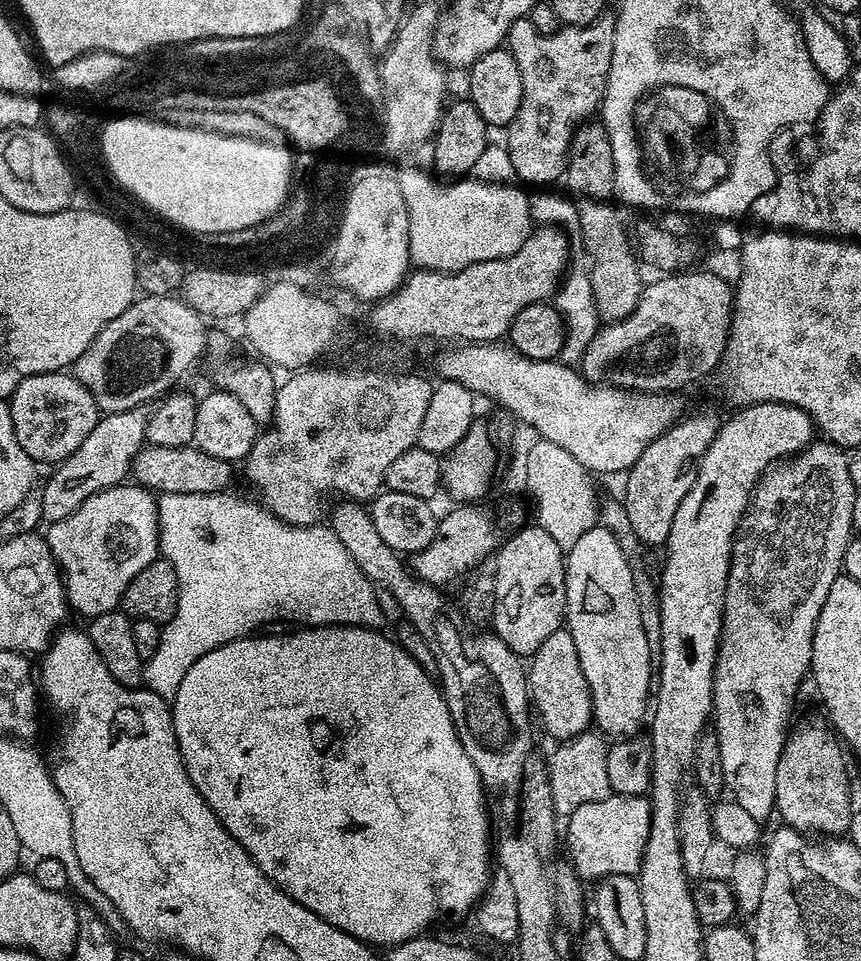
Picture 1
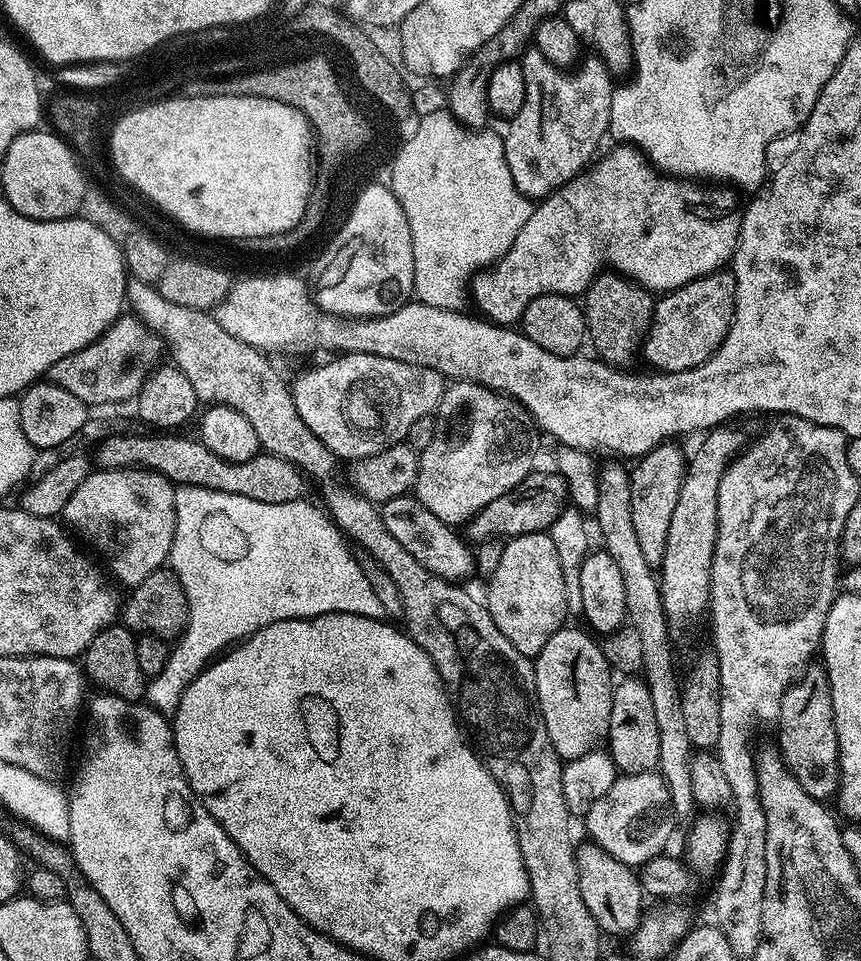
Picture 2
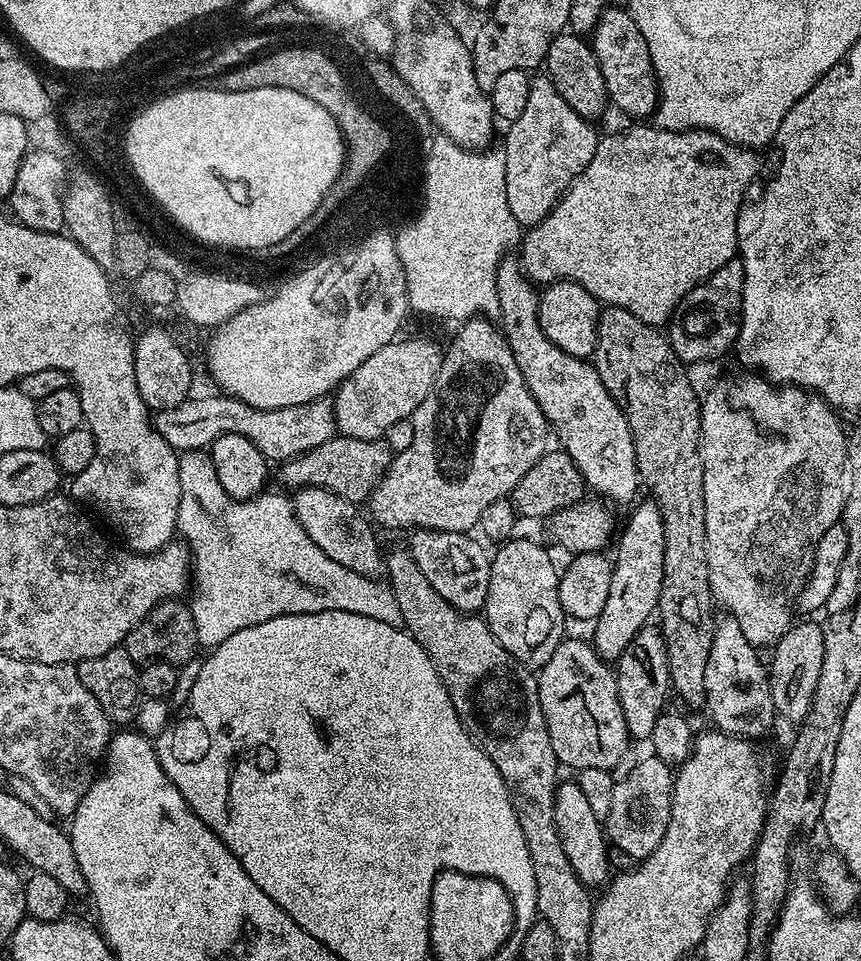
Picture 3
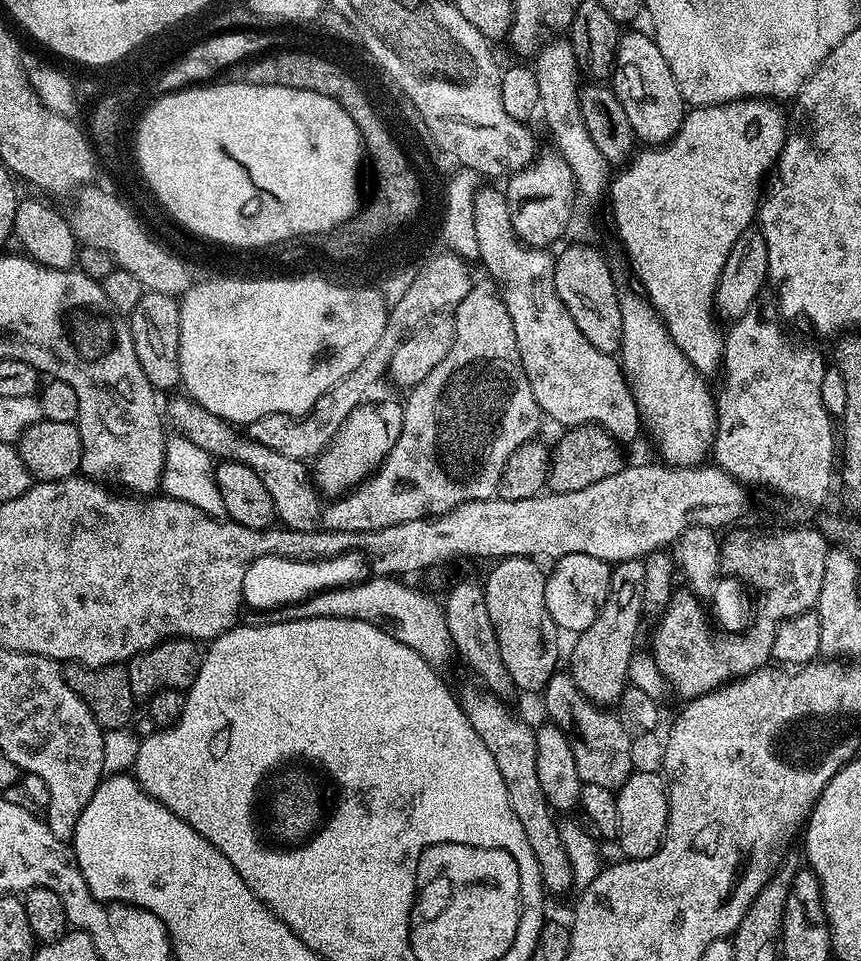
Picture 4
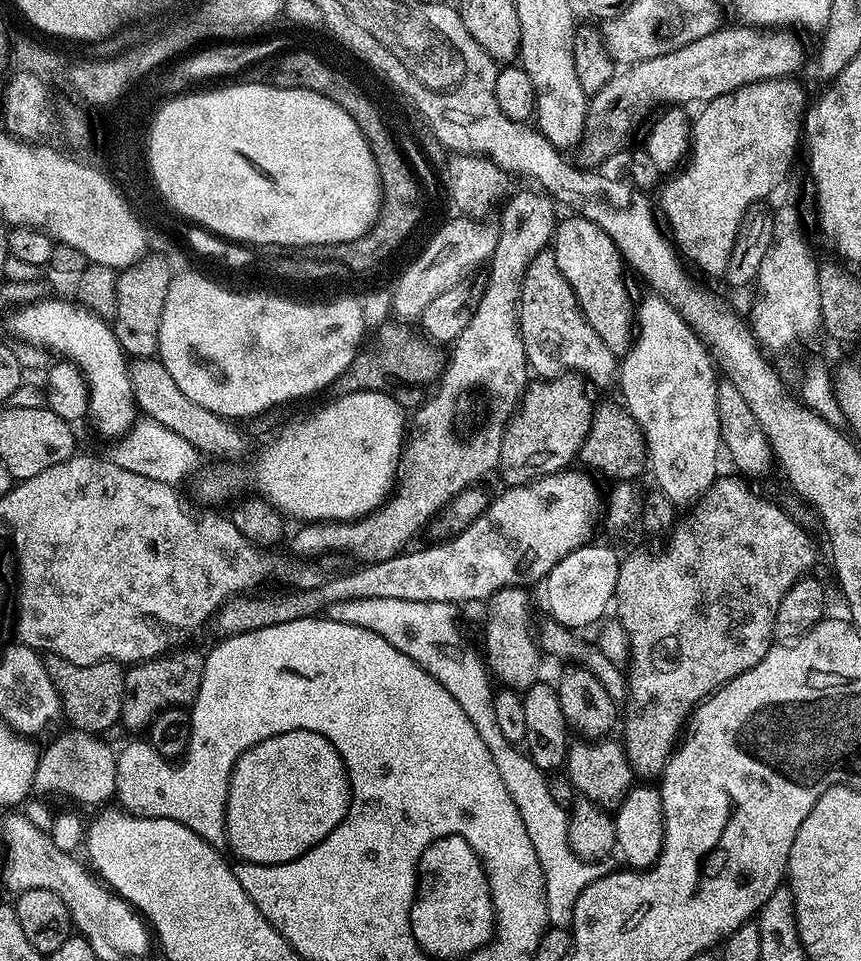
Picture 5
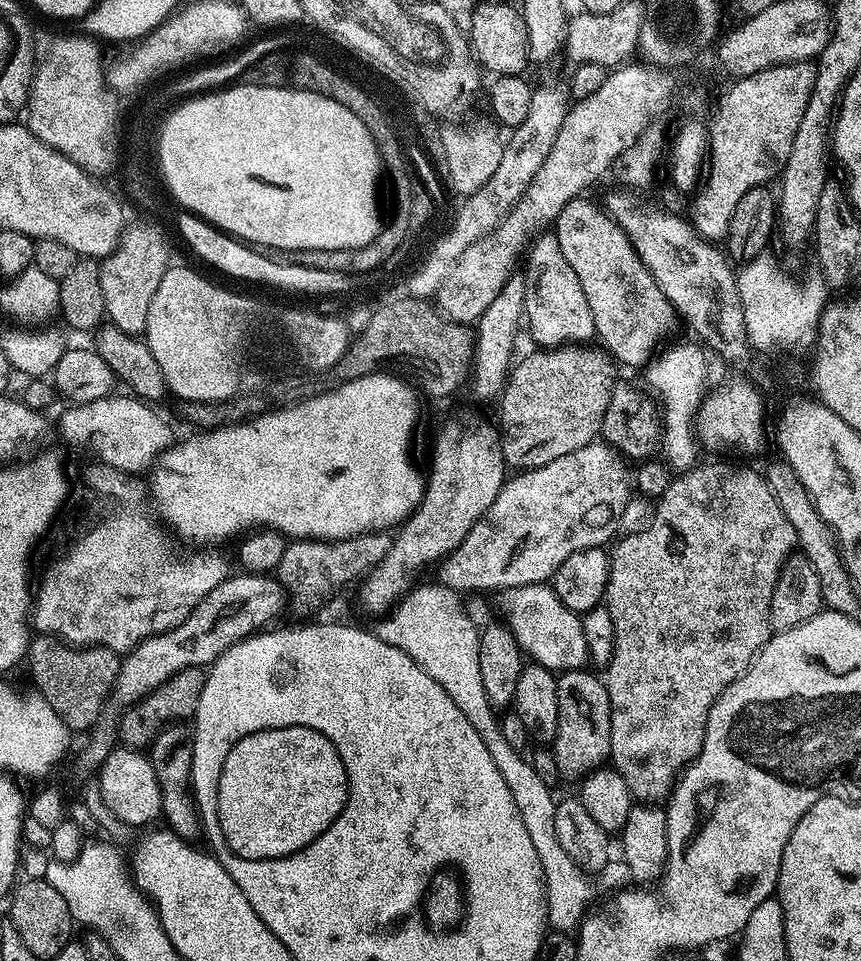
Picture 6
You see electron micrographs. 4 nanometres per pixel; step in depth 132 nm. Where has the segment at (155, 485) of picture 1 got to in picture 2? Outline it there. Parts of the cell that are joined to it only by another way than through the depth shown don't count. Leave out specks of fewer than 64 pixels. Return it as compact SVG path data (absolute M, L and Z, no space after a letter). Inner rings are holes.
M119 434L107 436L106 439L101 440L99 444L95 445L95 467L100 470L106 468L135 468L137 466L149 468L152 472L162 474L176 486L190 484L196 485L199 488L218 490L226 494L242 494L242 498L254 498L254 502L266 502L267 504L281 504L282 502L294 502L295 500L305 499L305 473L286 458L261 454L250 458L250 462L226 462L222 458L218 458L218 454L206 450L206 446L200 443L199 439L192 438L192 440L186 440L182 436L176 436L180 434L152 435L156 436L119 436Z

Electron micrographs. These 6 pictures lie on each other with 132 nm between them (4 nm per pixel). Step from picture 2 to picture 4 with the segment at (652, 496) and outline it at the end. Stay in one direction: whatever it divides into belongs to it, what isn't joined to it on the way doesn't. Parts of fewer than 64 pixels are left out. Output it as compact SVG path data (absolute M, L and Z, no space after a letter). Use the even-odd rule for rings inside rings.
M622 560L612 568L612 577L608 593L604 599L604 604L600 608L599 614L590 622L590 626L585 632L579 633L575 637L576 645L572 648L572 668L570 674L574 678L576 685L596 704L601 706L612 706L619 701L620 696L630 684L628 681L628 671L633 653L637 651L636 635L640 632L640 622L643 617L643 591L646 589L646 570L644 560Z

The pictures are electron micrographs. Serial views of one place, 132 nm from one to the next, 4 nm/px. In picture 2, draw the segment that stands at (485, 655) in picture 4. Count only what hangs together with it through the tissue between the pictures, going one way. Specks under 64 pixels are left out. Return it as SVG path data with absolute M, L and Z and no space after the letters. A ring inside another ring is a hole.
M405 494L390 498L390 502L379 505L379 509L382 522L386 522L386 530L390 530L390 534L394 534L399 544L410 550L410 554L414 554L414 558L418 558L418 562L422 562L426 570L430 570L441 580L453 582L464 582L468 575L473 575L473 549L465 543L462 536L460 541L460 536L456 533L459 531L453 525L442 522L442 518L437 518L435 514L430 514L430 510L426 510L426 506L422 506L422 502L415 495Z

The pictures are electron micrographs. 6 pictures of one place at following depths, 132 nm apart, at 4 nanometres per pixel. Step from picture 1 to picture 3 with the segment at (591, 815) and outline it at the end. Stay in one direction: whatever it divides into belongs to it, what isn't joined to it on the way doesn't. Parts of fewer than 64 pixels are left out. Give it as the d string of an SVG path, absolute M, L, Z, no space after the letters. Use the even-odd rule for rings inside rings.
M655 754L640 760L628 773L617 779L614 786L614 799L606 821L606 836L612 848L617 848L639 862L662 842L668 829L668 819L672 813L673 769Z

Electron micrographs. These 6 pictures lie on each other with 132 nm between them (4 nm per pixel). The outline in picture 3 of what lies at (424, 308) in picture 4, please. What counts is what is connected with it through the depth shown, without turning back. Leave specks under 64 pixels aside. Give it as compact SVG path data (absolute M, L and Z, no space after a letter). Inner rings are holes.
M227 394L217 395L189 398L177 408L159 409L154 416L158 434L180 454L207 449L222 434L242 434L262 450L269 462L283 462L322 446L338 432L333 405L324 398L285 408L251 408Z

